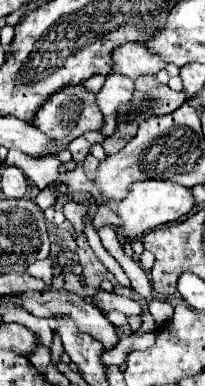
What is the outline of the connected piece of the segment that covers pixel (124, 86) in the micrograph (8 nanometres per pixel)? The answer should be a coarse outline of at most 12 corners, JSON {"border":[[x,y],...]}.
{"border":[[120,73],[106,77],[96,95],[104,123],[98,129],[110,137],[114,111],[130,101],[134,81]]}

